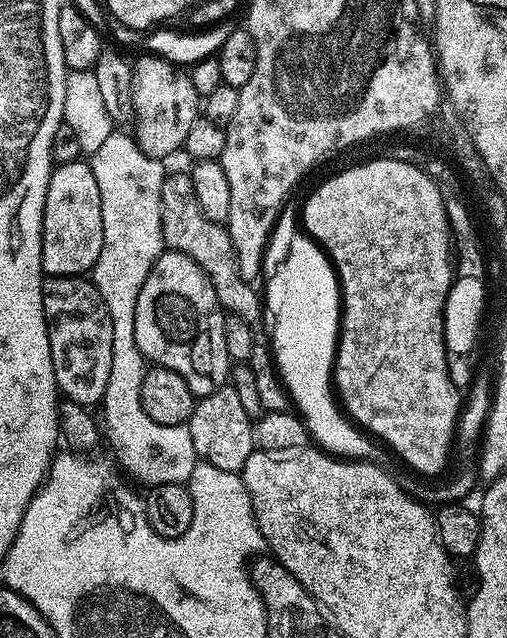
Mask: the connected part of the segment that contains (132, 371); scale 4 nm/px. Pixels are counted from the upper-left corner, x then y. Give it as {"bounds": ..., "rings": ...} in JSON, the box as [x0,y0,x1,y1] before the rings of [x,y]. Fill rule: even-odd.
{"bounds":[88,129,198,486],"rings":[[[122,129],[112,132],[100,145],[100,149],[96,149],[96,153],[89,156],[88,162],[92,177],[96,177],[96,185],[100,189],[100,213],[104,217],[104,245],[92,272],[92,282],[104,305],[108,305],[108,317],[112,317],[112,370],[108,372],[108,385],[100,404],[100,423],[104,428],[104,439],[106,443],[110,442],[121,467],[144,483],[144,486],[186,483],[198,462],[189,426],[160,425],[160,421],[152,421],[152,417],[148,417],[142,404],[142,381],[146,376],[148,360],[142,356],[136,345],[136,301],[140,301],[140,289],[144,289],[144,281],[148,281],[152,265],[156,265],[164,250],[160,189],[168,167],[163,160],[144,154],[138,148],[138,140],[133,134],[126,132],[125,135]]]}

